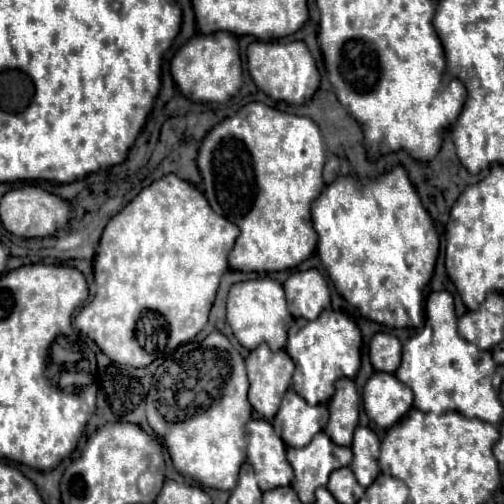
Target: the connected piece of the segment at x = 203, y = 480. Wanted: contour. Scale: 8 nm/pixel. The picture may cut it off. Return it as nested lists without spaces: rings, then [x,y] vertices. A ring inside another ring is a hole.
[[[221,332],[175,350],[153,374],[147,394],[147,422],[163,440],[175,470],[205,488],[233,490],[247,456],[245,424],[253,408],[247,400],[249,380],[241,354]]]

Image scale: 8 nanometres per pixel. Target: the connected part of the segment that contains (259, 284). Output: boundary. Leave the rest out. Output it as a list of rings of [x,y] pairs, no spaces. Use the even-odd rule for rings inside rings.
[[[255,278],[233,284],[227,296],[227,322],[241,346],[253,350],[261,342],[267,342],[271,350],[283,350],[287,344],[289,324],[293,322],[293,316],[287,310],[283,286],[271,278]]]

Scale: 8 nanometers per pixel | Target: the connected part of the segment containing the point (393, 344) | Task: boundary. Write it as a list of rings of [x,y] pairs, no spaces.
[[[379,332],[371,338],[369,358],[377,372],[393,374],[401,362],[401,342],[393,334]]]

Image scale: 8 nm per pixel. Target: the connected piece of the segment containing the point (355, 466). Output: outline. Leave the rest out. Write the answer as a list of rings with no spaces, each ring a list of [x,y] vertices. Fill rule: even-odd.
[[[357,426],[355,434],[353,434],[353,462],[351,462],[351,470],[357,478],[357,482],[367,488],[377,476],[379,476],[379,438],[375,436],[375,432],[371,432],[371,428],[363,428]]]

